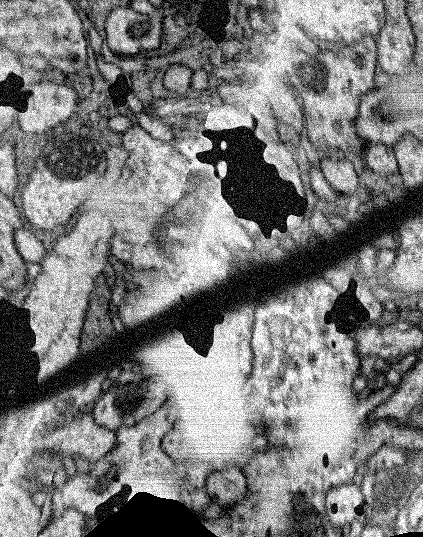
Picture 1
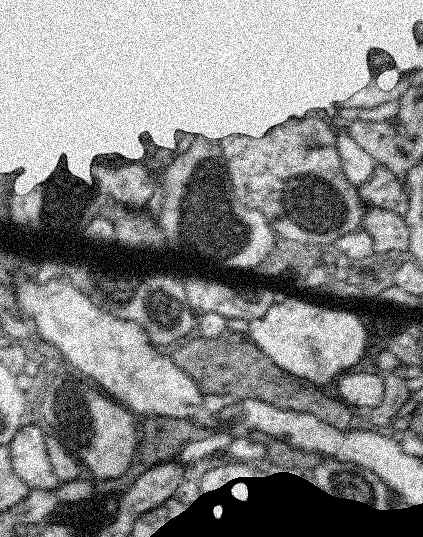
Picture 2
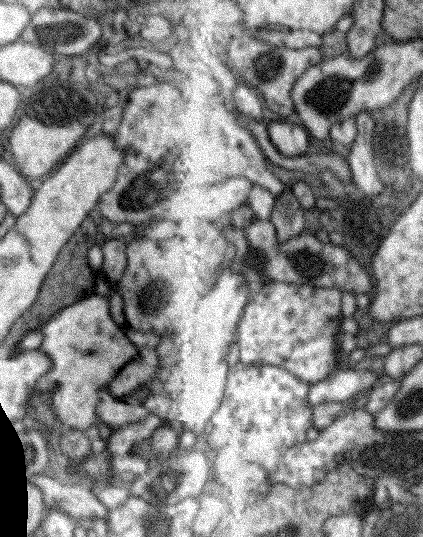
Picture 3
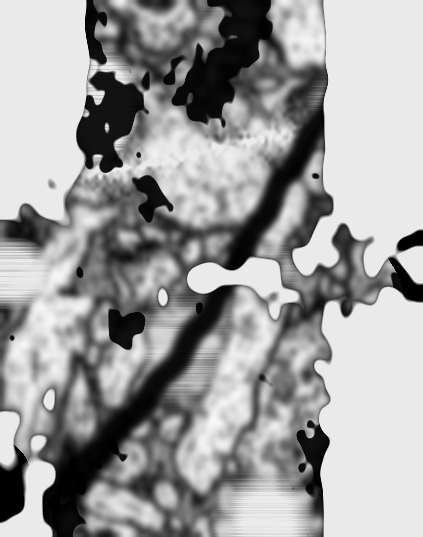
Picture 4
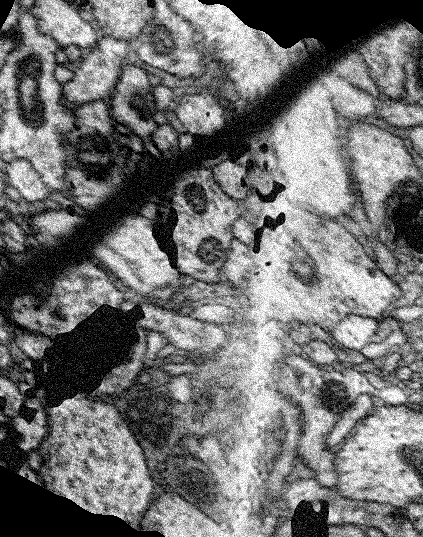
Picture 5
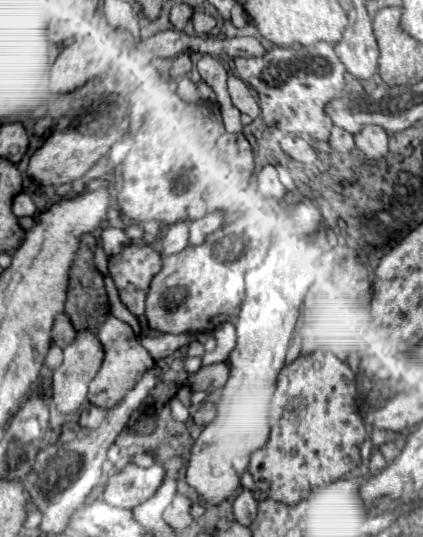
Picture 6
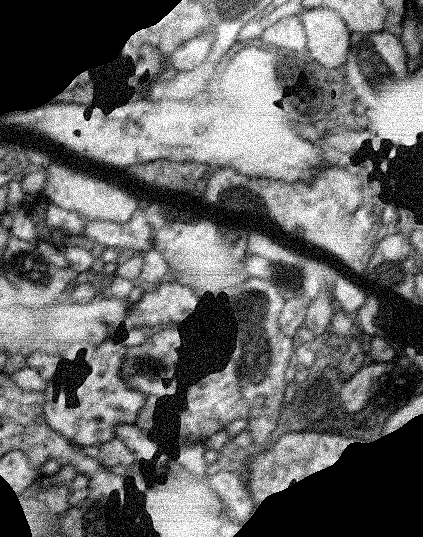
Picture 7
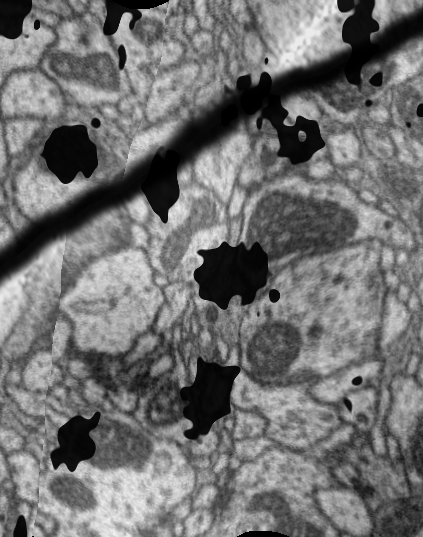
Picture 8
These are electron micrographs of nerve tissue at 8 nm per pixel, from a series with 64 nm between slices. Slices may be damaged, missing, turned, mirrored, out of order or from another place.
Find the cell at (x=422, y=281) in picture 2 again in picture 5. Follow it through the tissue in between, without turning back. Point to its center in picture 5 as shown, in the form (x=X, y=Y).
(x=19, y=175)

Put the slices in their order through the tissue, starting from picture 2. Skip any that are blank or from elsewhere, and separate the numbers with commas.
2, 8, 7, 3, 5, 1, 6, 4

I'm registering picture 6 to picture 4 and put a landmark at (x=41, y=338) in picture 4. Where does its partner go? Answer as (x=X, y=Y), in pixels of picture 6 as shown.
(x=2, y=342)

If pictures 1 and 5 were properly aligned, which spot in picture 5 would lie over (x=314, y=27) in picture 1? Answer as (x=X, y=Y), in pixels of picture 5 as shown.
(x=369, y=425)

